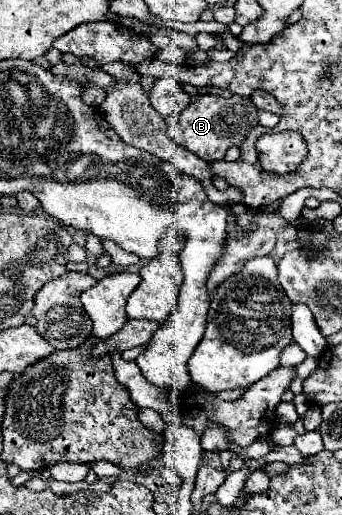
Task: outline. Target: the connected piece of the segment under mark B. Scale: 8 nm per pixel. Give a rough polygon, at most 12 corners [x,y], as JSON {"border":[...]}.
{"border":[[200,95],[166,119],[170,137],[212,163],[258,125],[252,101]]}

